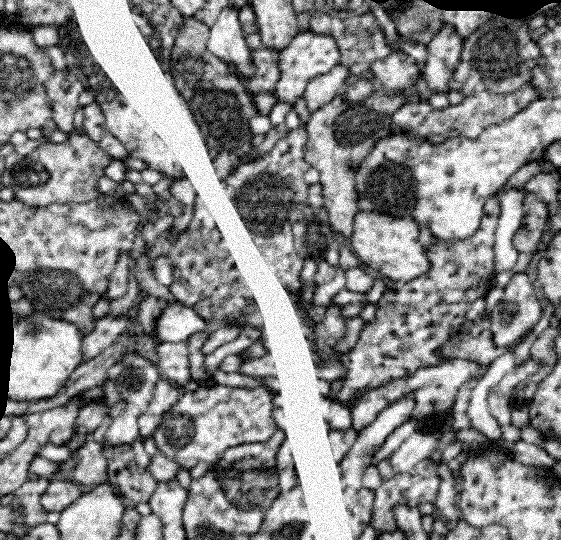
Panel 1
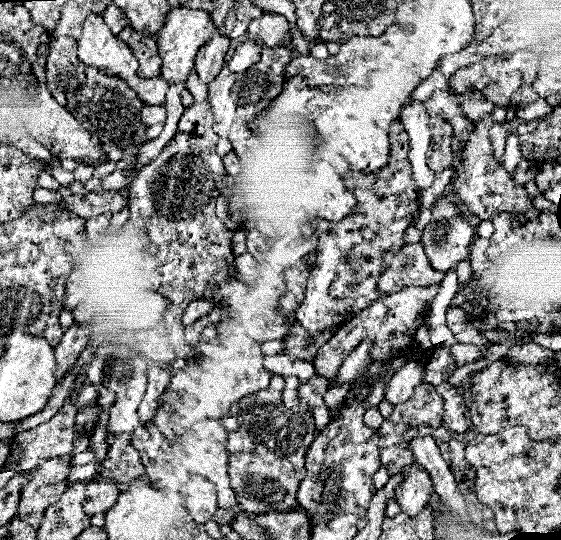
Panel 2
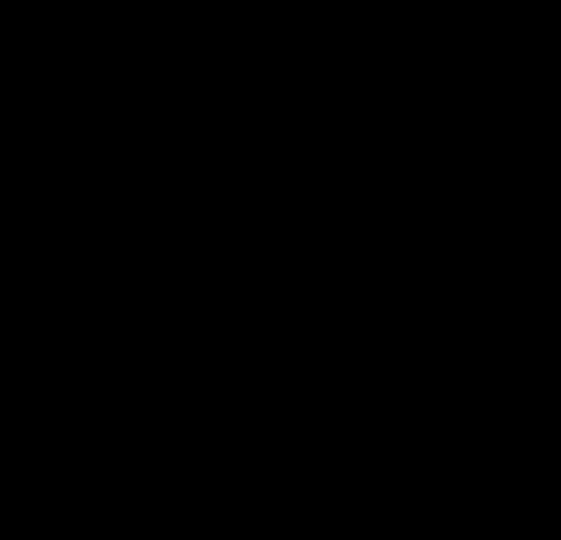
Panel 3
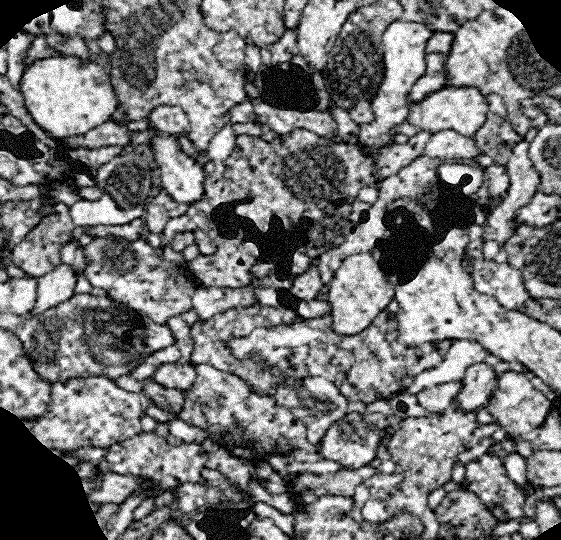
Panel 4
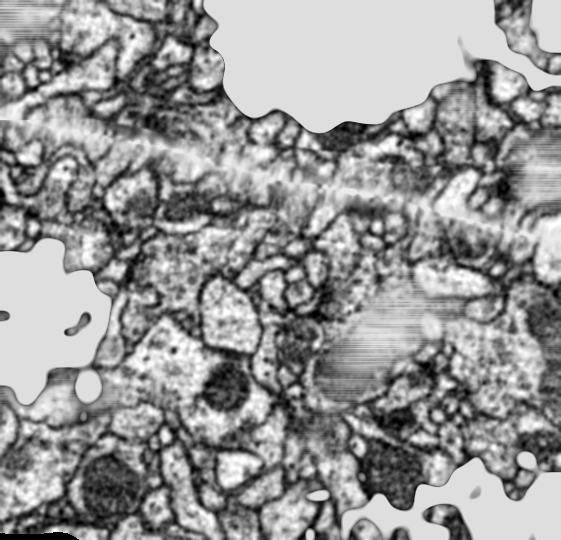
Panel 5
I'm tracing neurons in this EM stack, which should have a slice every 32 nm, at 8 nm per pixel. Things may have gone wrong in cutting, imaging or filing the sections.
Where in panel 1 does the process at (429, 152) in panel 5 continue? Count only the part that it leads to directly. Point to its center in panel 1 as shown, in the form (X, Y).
(163, 470)

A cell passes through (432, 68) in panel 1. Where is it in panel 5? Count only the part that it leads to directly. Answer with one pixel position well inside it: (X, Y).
(156, 512)

